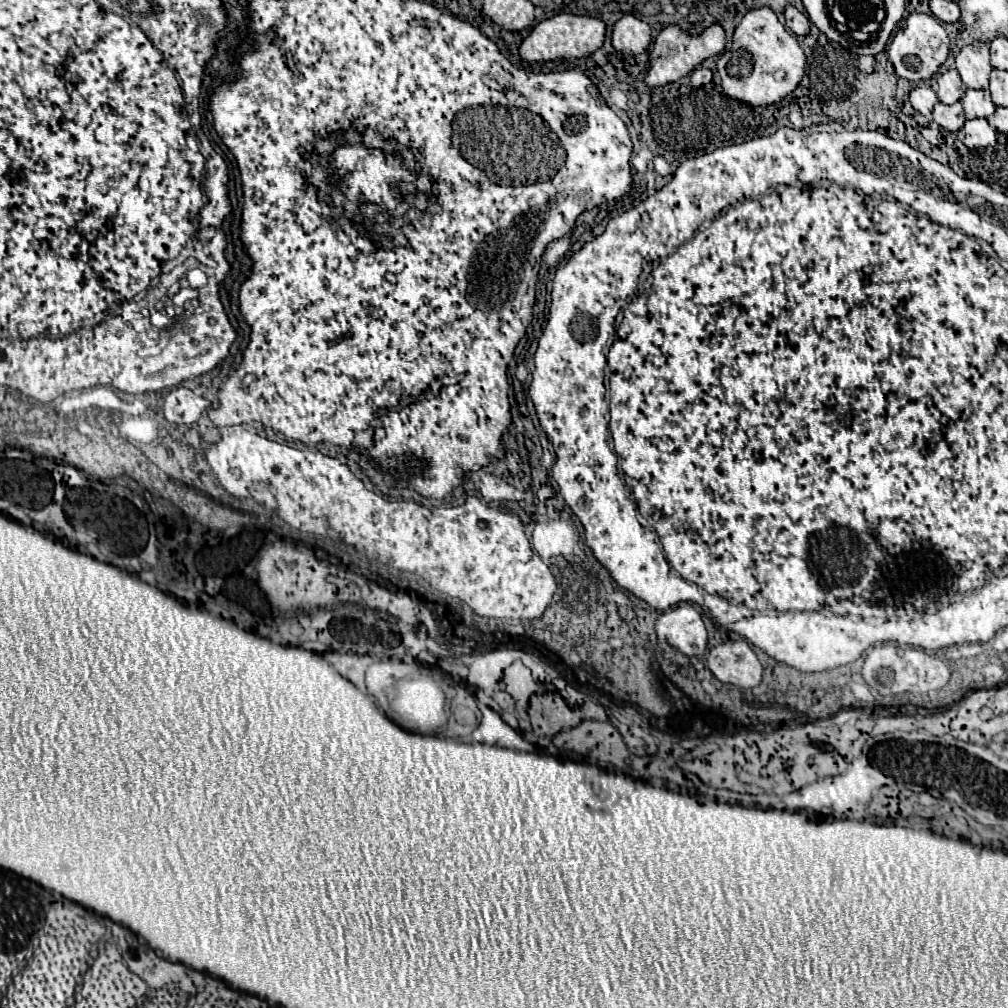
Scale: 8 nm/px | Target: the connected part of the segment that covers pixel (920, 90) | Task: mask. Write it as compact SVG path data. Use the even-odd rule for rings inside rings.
M918 85L910 91L910 103L922 115L930 115L936 101L938 101L938 97L932 91L932 87L928 87L928 85Z

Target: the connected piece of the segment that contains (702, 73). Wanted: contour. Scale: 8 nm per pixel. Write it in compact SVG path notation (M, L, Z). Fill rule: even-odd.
M700 67L700 69L692 71L690 81L692 81L692 85L694 85L694 87L706 85L706 83L710 83L710 81L712 81L712 71L710 71L710 69L706 69L706 67Z

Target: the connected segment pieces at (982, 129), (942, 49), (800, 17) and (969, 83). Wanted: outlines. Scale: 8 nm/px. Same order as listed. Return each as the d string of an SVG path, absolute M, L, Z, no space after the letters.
M968 119L958 131L958 137L970 149L996 145L996 129L986 119Z
M910 13L898 27L888 47L888 59L892 61L896 73L904 79L930 79L938 71L938 67L948 59L948 35L936 17L924 13Z
M786 5L784 15L786 15L788 29L792 29L796 35L806 35L808 33L810 21L808 21L808 17L802 11L798 11L794 5Z
M974 41L972 45L962 47L956 57L956 69L966 87L986 89L990 79L990 49L984 41Z

